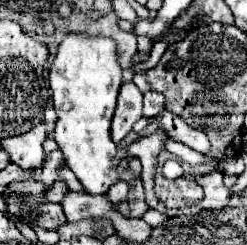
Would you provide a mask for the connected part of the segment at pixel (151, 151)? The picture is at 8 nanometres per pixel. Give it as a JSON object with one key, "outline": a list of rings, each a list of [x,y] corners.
{"outline":[[[158,129],[154,131],[152,135],[146,135],[142,139],[138,139],[136,143],[128,145],[128,153],[134,155],[134,157],[140,157],[142,161],[142,183],[144,183],[144,191],[146,191],[146,203],[150,209],[156,209],[168,217],[178,217],[178,215],[186,215],[188,213],[188,207],[184,211],[170,211],[166,209],[154,195],[152,187],[154,187],[154,173],[156,173],[156,157],[158,153],[164,149],[166,141],[172,139],[164,129]]]}

